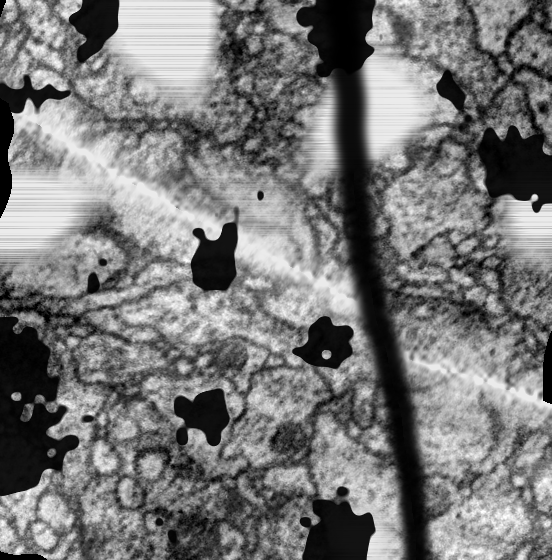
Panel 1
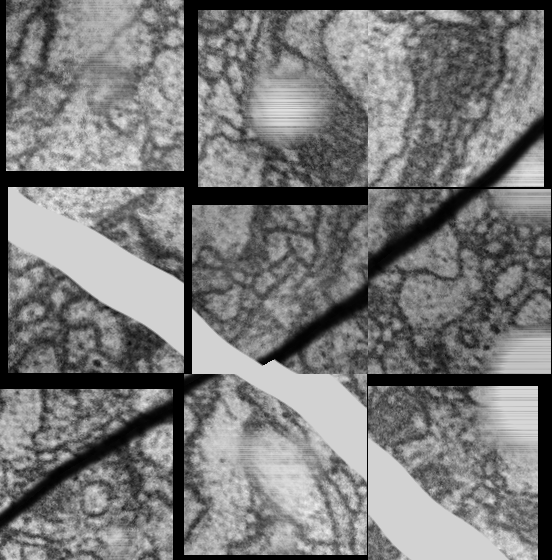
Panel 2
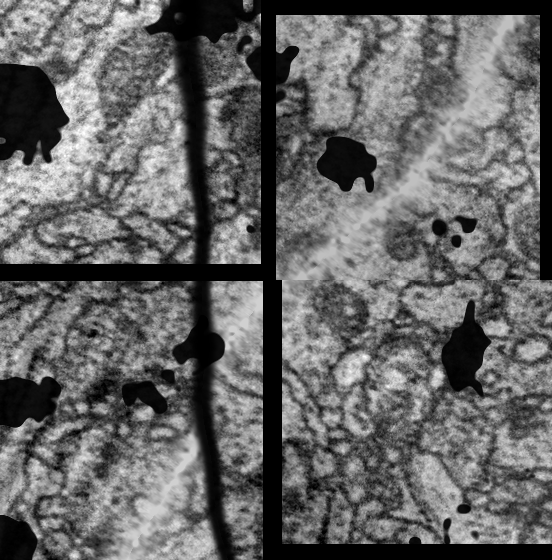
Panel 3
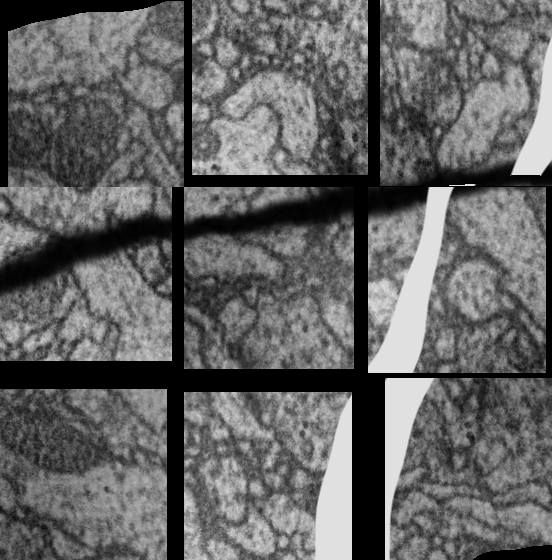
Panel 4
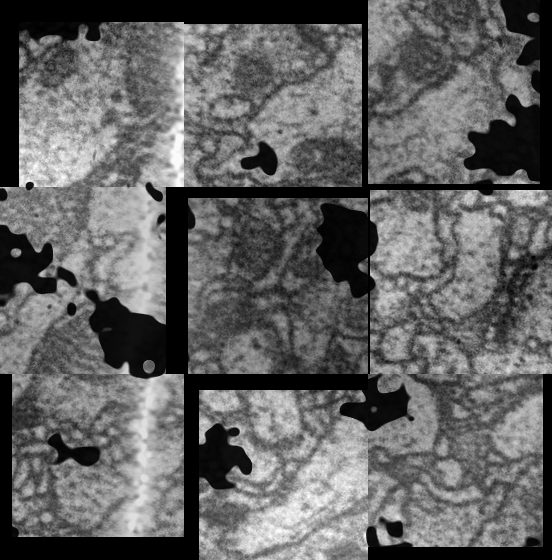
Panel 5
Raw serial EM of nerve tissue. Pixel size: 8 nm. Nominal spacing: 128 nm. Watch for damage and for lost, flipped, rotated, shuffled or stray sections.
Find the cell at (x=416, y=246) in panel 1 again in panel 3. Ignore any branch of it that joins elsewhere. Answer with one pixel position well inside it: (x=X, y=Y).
(x=149, y=121)

